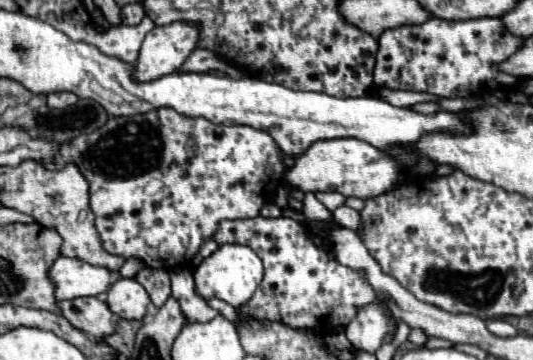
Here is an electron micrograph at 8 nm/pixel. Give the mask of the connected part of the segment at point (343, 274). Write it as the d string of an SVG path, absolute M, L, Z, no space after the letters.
M256 216L240 222L220 222L216 242L250 246L262 258L262 284L252 300L242 306L242 312L258 320L280 320L284 324L308 328L324 336L332 328L352 322L360 306L366 306L368 302L380 302L364 274L340 266L334 254L322 246L316 246L306 228L294 218Z

